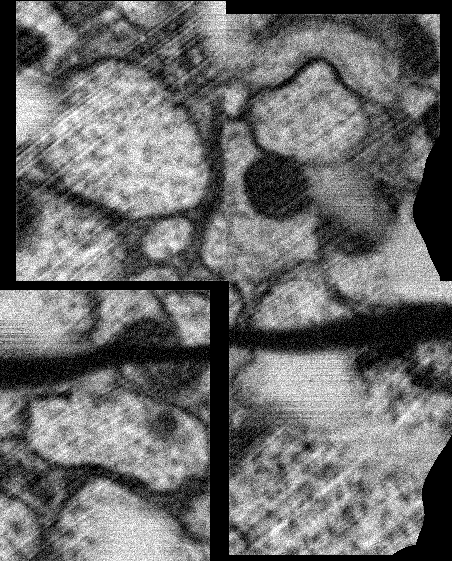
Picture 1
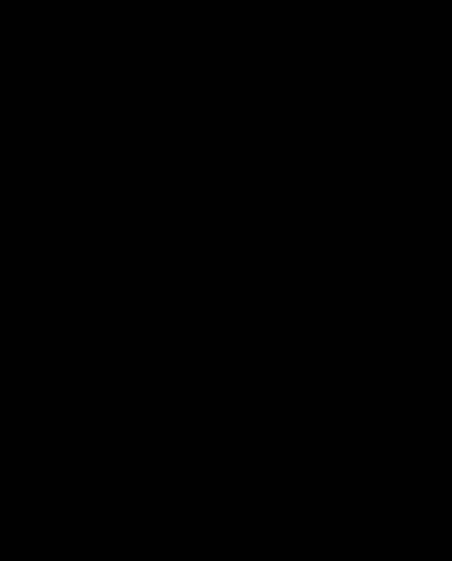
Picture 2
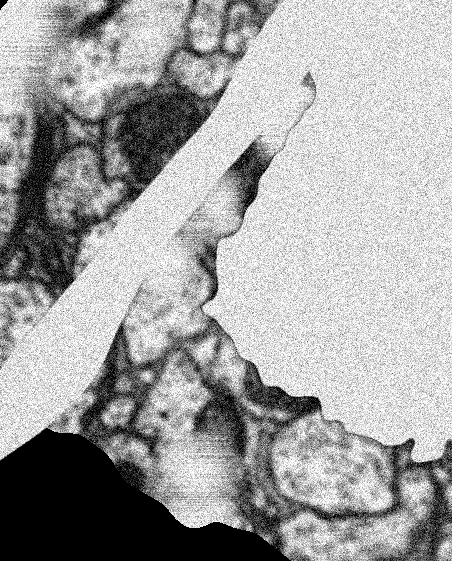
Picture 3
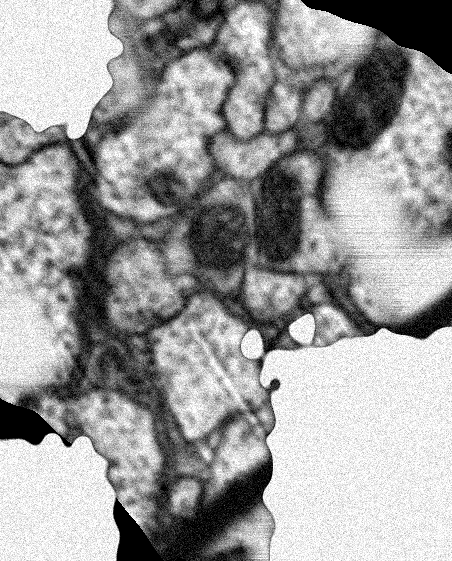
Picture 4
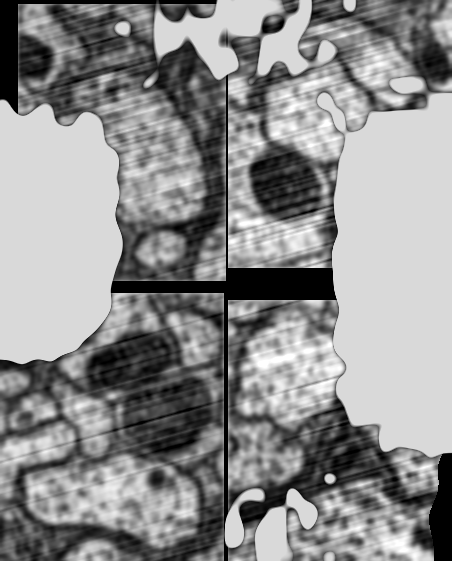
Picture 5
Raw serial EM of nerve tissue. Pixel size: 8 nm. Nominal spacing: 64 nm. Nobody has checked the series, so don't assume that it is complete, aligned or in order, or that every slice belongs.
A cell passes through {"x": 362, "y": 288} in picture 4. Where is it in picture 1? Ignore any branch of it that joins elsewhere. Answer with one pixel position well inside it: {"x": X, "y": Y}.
{"x": 165, "y": 238}

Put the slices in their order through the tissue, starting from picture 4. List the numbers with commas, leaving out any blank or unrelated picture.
4, 1, 5, 3

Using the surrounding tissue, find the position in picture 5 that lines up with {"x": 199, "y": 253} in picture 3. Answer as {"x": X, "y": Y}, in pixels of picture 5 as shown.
{"x": 240, "y": 368}

